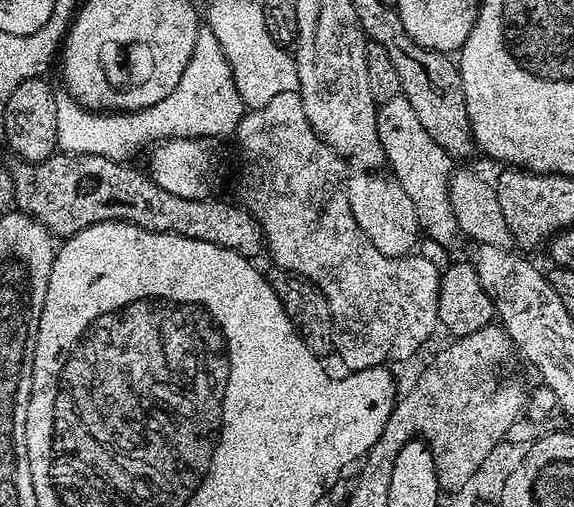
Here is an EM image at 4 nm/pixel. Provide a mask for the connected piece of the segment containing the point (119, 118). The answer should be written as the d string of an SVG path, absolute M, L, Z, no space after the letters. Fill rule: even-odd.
M200 30L193 53L185 65L185 73L181 73L181 81L177 81L177 89L165 97L165 101L157 101L155 111L133 111L130 113L96 113L82 107L75 111L75 115L63 115L63 123L57 123L59 134L59 147L64 152L76 155L104 155L110 159L127 157L138 143L146 139L150 141L162 141L164 139L202 139L204 141L216 141L234 136L239 128L239 120L243 118L245 108L241 97L237 93L237 85L231 76L231 70L227 64L225 53L221 53L221 45L217 45L217 37L209 30Z

